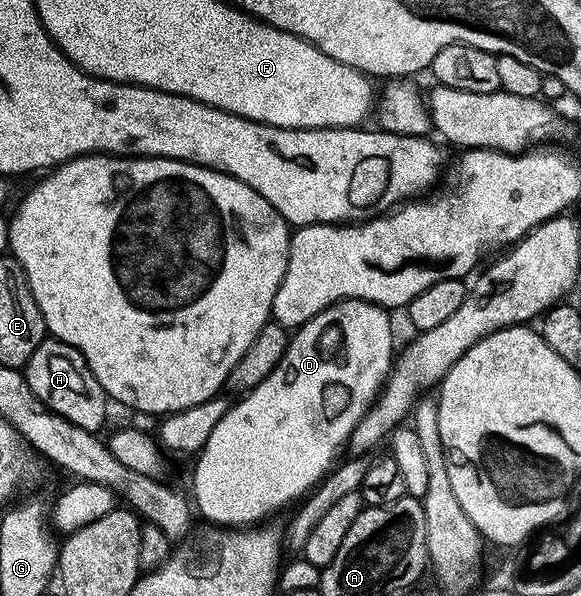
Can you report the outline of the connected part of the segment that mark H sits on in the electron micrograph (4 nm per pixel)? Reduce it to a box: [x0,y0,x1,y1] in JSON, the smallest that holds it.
[23,337,107,432]

